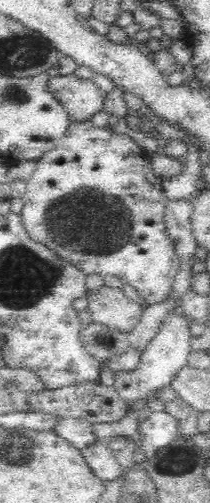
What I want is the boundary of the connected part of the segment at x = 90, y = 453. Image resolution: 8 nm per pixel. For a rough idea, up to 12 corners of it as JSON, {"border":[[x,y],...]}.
{"border":[[105,441],[80,451],[95,476],[114,481],[123,472]]}

